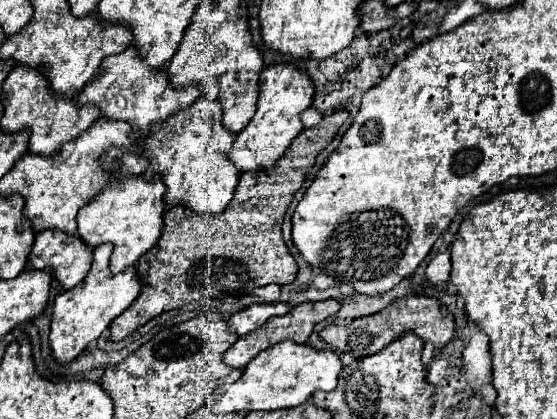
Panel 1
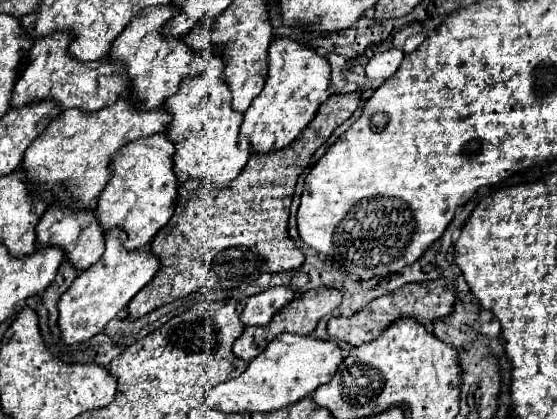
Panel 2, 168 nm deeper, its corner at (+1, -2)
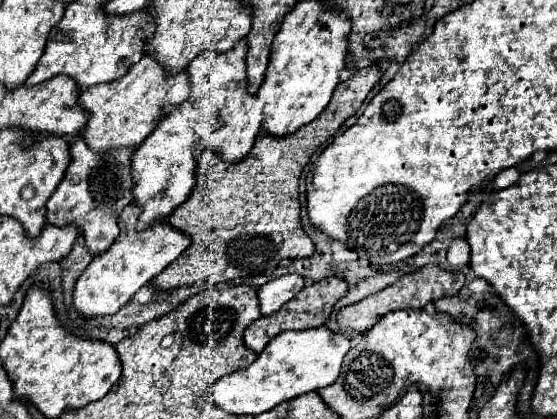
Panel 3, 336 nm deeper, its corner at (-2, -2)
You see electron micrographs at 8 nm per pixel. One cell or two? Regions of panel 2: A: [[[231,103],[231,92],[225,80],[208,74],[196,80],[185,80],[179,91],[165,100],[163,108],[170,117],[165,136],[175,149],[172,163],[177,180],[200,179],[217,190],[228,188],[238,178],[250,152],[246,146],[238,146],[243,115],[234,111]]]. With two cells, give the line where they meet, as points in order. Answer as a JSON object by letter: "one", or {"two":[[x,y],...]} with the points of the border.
{"A":"one"}

